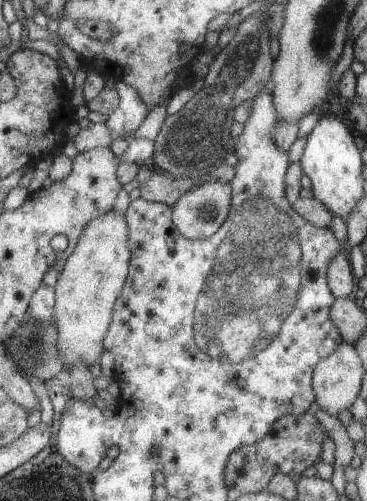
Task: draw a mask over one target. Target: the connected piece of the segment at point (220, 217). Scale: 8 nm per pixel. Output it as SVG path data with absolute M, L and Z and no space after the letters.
M213 180L203 183L196 191L185 192L173 206L174 225L183 237L191 240L204 240L219 233L233 215L234 185L229 182Z

